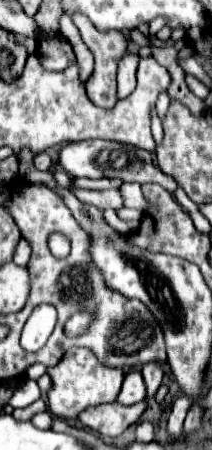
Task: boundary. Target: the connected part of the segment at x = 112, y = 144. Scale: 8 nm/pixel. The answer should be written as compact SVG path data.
M90 139L90 141L80 141L80 143L68 143L62 147L58 155L58 165L70 175L70 177L120 177L124 181L134 181L134 183L158 183L162 185L168 193L176 193L178 185L176 181L156 169L152 165L152 155L148 151L142 151L132 145L116 143L116 141L102 141L102 139Z

